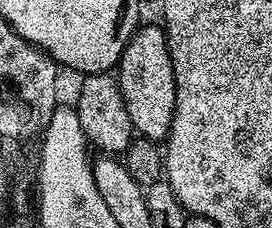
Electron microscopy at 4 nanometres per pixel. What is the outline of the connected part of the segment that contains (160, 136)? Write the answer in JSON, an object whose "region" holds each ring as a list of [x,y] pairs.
{"region":[[[142,25],[134,32],[117,62],[115,77],[134,131],[156,143],[167,138],[174,112],[174,72],[167,36],[160,25]]]}

